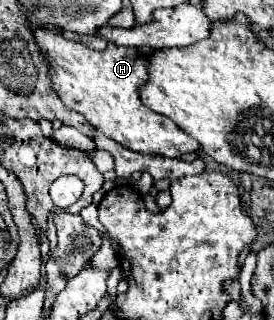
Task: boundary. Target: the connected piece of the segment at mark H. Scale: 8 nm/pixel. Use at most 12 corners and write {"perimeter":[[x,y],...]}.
{"perimeter":[[30,25],[66,107],[146,155],[200,143],[148,109],[146,55]]}

